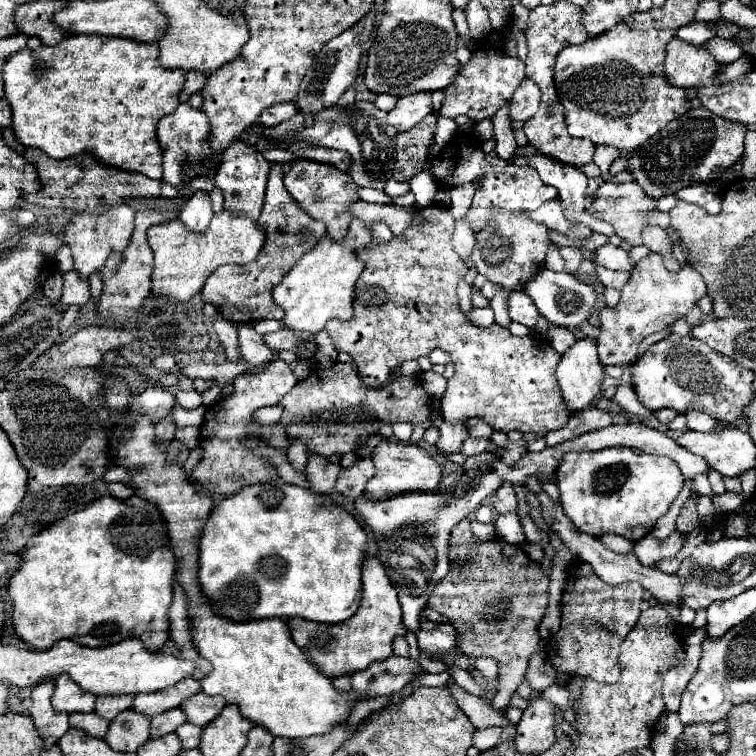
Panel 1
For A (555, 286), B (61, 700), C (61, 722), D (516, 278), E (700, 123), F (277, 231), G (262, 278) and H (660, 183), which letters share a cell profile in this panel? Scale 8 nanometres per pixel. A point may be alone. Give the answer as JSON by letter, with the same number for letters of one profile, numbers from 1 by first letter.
{"A":1,"B":2,"C":3,"D":4,"E":5,"F":6,"G":6,"H":5}

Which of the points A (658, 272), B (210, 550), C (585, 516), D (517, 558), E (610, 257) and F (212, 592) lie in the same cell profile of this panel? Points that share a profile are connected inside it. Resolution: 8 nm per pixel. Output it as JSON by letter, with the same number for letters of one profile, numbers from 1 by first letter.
{"A":1,"B":2,"C":3,"D":4,"E":5,"F":2}

